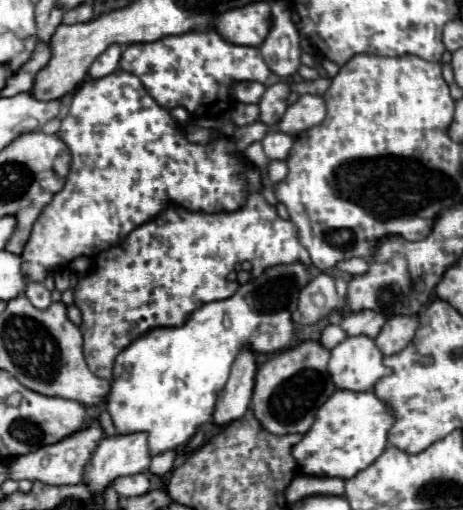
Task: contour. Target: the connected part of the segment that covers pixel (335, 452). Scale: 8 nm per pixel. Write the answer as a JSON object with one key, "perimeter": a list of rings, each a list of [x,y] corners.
{"perimeter":[[[336,391],[318,409],[312,427],[304,433],[302,441],[292,447],[292,455],[300,471],[308,477],[338,477],[346,481],[366,469],[386,449],[386,435],[390,427],[390,409],[372,391]]]}

